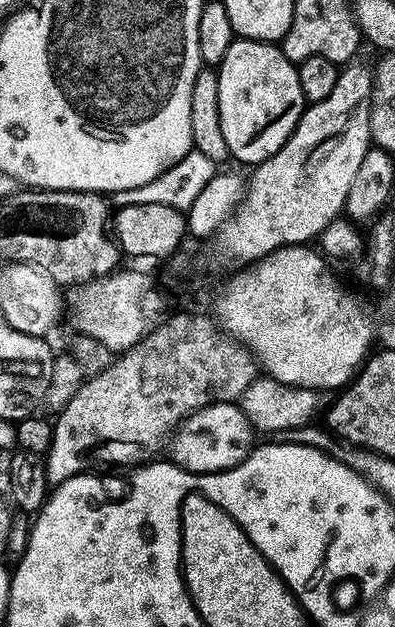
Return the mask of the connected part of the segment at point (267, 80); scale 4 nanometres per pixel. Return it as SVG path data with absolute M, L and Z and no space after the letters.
M237 44L233 46L226 64L216 76L218 82L219 119L228 153L239 163L263 165L275 159L291 141L306 112L304 93L297 63L284 55L276 44Z

